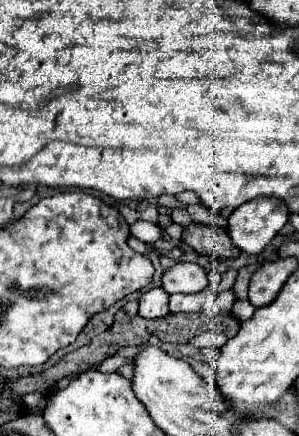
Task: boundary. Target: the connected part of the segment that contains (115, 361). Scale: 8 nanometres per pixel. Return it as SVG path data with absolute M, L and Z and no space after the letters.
M115 355L108 357L103 362L98 363L98 365L94 365L92 369L94 369L94 371L100 371L100 373L112 373L122 367L124 363L130 363L130 357L126 359L126 357Z

